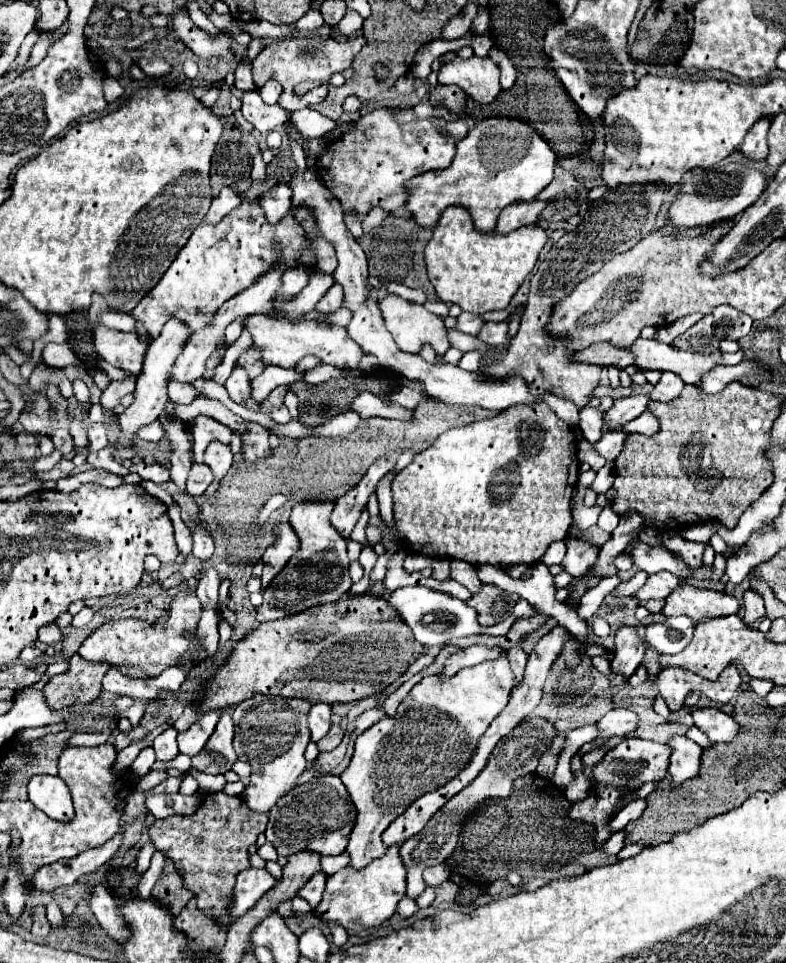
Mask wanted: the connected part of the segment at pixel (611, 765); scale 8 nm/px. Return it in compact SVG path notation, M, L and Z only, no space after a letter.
M623 739L615 749L607 751L605 757L593 767L593 783L617 783L617 787L641 787L645 783L657 783L665 777L669 767L669 747L647 739Z

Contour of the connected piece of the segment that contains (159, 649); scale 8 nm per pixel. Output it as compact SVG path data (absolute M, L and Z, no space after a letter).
M181 589L173 599L167 613L153 623L125 617L103 623L95 629L79 647L79 655L87 661L107 661L111 665L125 665L125 667L139 667L149 677L161 675L161 671L169 667L189 669L193 665L195 655L205 655L203 643L195 635L197 623L201 619L203 607L193 589Z

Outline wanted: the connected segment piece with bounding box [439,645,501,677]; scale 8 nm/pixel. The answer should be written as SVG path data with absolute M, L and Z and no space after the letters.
M471 645L471 647L467 647L465 651L453 655L453 657L447 661L447 665L445 665L439 673L445 673L447 677L451 677L451 675L455 675L459 669L463 669L463 667L471 667L471 665L477 665L477 663L481 663L481 661L495 659L499 651L501 651L501 647L491 647L491 649L489 649L489 647L483 647L483 645Z

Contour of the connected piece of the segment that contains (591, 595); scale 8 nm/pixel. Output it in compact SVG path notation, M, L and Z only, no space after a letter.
M617 575L607 577L607 579L601 579L595 587L591 587L591 589L581 597L581 603L579 603L579 607L577 607L577 615L579 615L583 621L589 621L589 619L595 615L595 611L599 609L603 597L605 597L607 593L611 593L619 583L621 583L621 579L619 579Z

